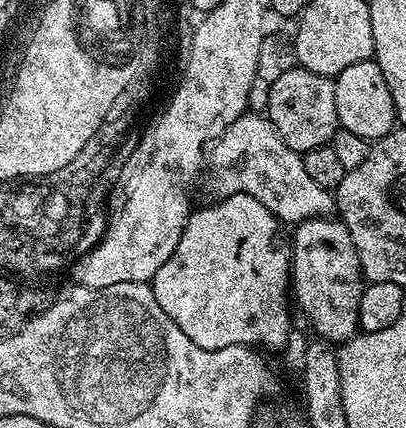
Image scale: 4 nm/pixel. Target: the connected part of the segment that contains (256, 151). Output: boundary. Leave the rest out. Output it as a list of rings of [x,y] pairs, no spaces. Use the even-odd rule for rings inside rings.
[[[242,114],[225,129],[219,145],[223,150],[223,170],[207,180],[207,192],[212,201],[221,201],[237,194],[254,196],[278,221],[285,224],[328,217],[334,213],[334,195],[321,188],[304,171],[301,155],[288,148],[266,115]]]

